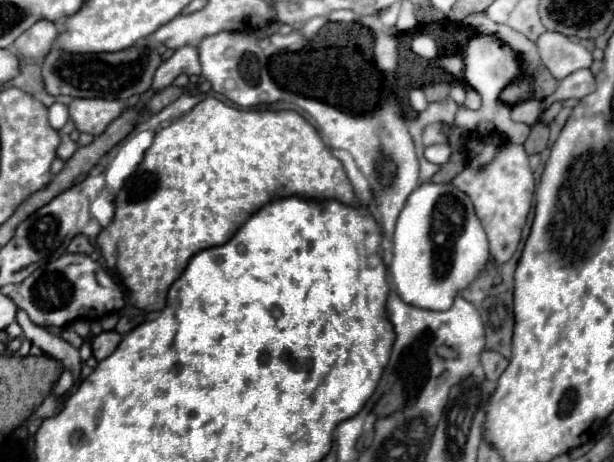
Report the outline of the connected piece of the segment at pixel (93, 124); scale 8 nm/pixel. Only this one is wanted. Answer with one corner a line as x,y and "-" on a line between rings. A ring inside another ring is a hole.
74,98
68,106
70,118
74,120
80,132
100,136
110,122
114,122
124,112
122,100
104,100
104,98

